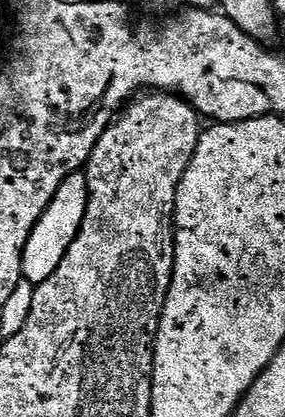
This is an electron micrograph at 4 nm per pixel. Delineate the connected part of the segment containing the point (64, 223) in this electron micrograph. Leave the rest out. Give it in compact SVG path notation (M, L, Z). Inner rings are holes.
M83 170L73 171L58 185L58 193L54 193L54 201L42 213L42 217L34 225L30 237L26 241L26 249L22 257L22 279L32 284L46 281L62 265L62 257L70 249L82 221L86 217L86 205L88 204L88 176Z

